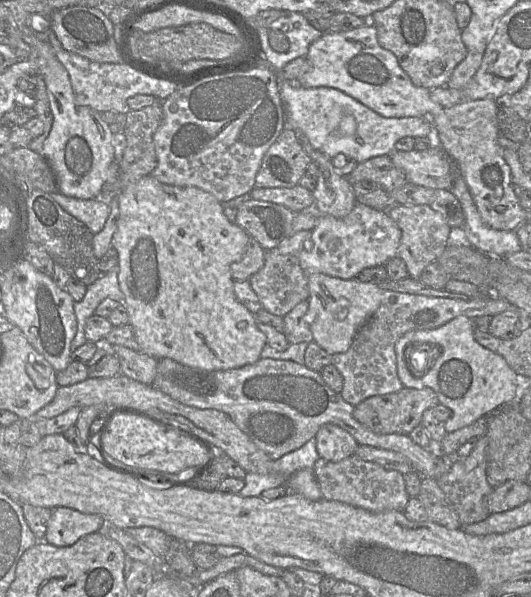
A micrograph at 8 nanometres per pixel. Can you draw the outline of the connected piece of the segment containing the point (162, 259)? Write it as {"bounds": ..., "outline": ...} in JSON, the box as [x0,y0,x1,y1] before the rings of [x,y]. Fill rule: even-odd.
{"bounds":[111,174,266,370],"outline":[[[151,174],[124,186],[118,192],[118,198],[119,217],[117,221],[117,230],[113,234],[111,246],[118,252],[118,282],[125,296],[124,305],[129,315],[129,324],[134,330],[140,351],[158,360],[170,358],[183,365],[203,370],[239,368],[244,365],[255,363],[260,359],[260,352],[266,344],[266,337],[257,328],[254,314],[236,298],[233,288],[234,280],[230,270],[231,265],[242,258],[250,236],[236,223],[231,223],[226,218],[224,214],[225,208],[222,203],[211,193],[198,187],[178,187],[164,184]]]}

